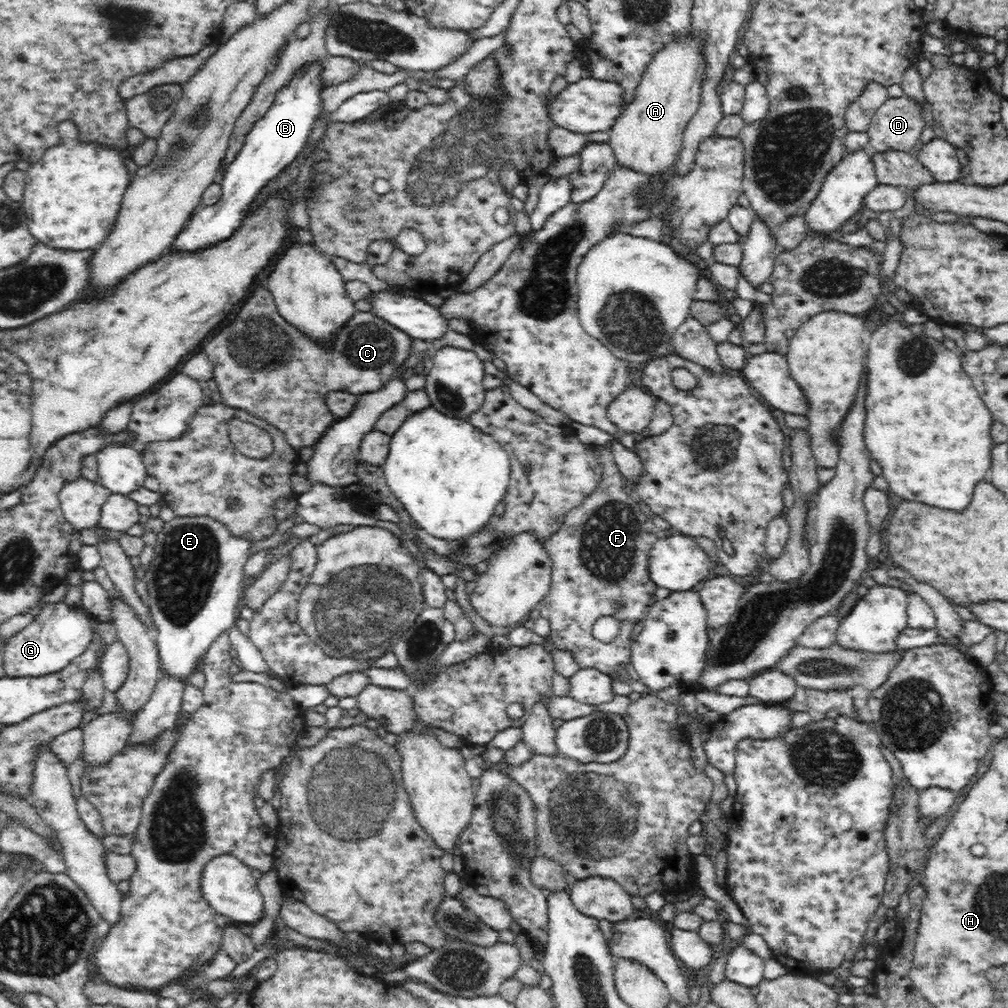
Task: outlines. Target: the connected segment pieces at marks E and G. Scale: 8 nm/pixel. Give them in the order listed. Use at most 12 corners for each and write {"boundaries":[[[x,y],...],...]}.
{"boundaries":[[[210,517],[157,532],[144,580],[160,676],[234,625],[252,542]],[[43,603],[4,641],[4,676],[61,671],[90,647],[81,607]]]}

